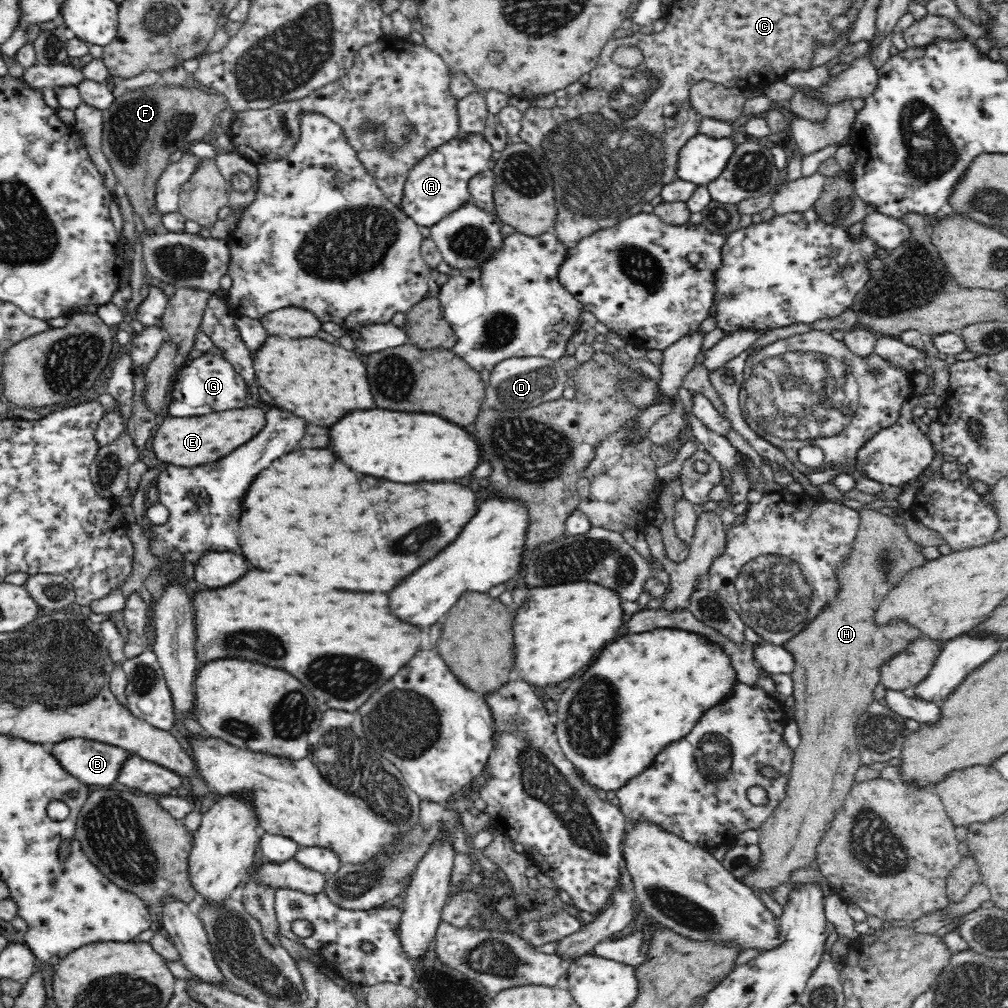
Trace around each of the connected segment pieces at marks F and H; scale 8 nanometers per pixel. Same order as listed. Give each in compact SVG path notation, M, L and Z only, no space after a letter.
M190 82L186 88L159 83L128 92L103 110L102 148L121 193L125 193L135 212L140 229L147 235L168 234L162 213L156 208L155 188L163 169L176 150L185 151L194 142L209 138L216 116L232 109L224 95L206 91Z
M862 506L858 512L860 522L852 556L837 572L841 582L838 596L802 632L783 645L794 657L794 668L790 676L794 685L792 696L795 704L790 710L790 716L797 722L800 742L794 750L792 768L786 778L786 796L758 829L760 862L754 870L739 879L754 890L762 890L762 893L768 890L764 894L771 895L774 888L792 883L790 880L796 876L796 872L807 868L816 860L819 844L829 824L842 808L852 785L856 783L856 773L863 765L855 728L860 715L864 714L872 702L876 702L874 688L881 682L881 668L888 659L901 653L912 640L922 636L922 633L904 621L894 621L886 626L876 625L875 612L888 592L896 588L908 572L925 564L923 546L907 535L899 519L881 513L880 509Z

